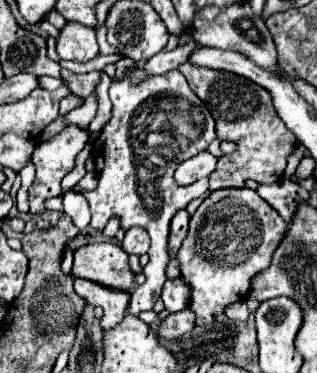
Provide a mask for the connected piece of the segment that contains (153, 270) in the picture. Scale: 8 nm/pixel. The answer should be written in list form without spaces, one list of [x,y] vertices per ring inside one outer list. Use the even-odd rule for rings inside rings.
[[[180,71],[150,77],[142,85],[132,85],[126,73],[122,81],[112,81],[110,99],[112,117],[94,141],[94,163],[100,183],[92,191],[82,191],[78,186],[73,191],[88,199],[92,211],[90,225],[94,229],[104,229],[112,217],[118,217],[124,231],[142,227],[150,233],[150,263],[144,267],[146,283],[134,289],[128,305],[128,313],[138,315],[154,307],[166,281],[164,271],[170,261],[168,235],[172,217],[209,189],[209,179],[202,178],[199,179],[199,193],[188,193],[174,181],[174,171],[182,161],[206,151],[216,139],[216,129],[208,107],[188,87],[186,77]],[[182,129],[186,129],[186,137],[180,137]]]

